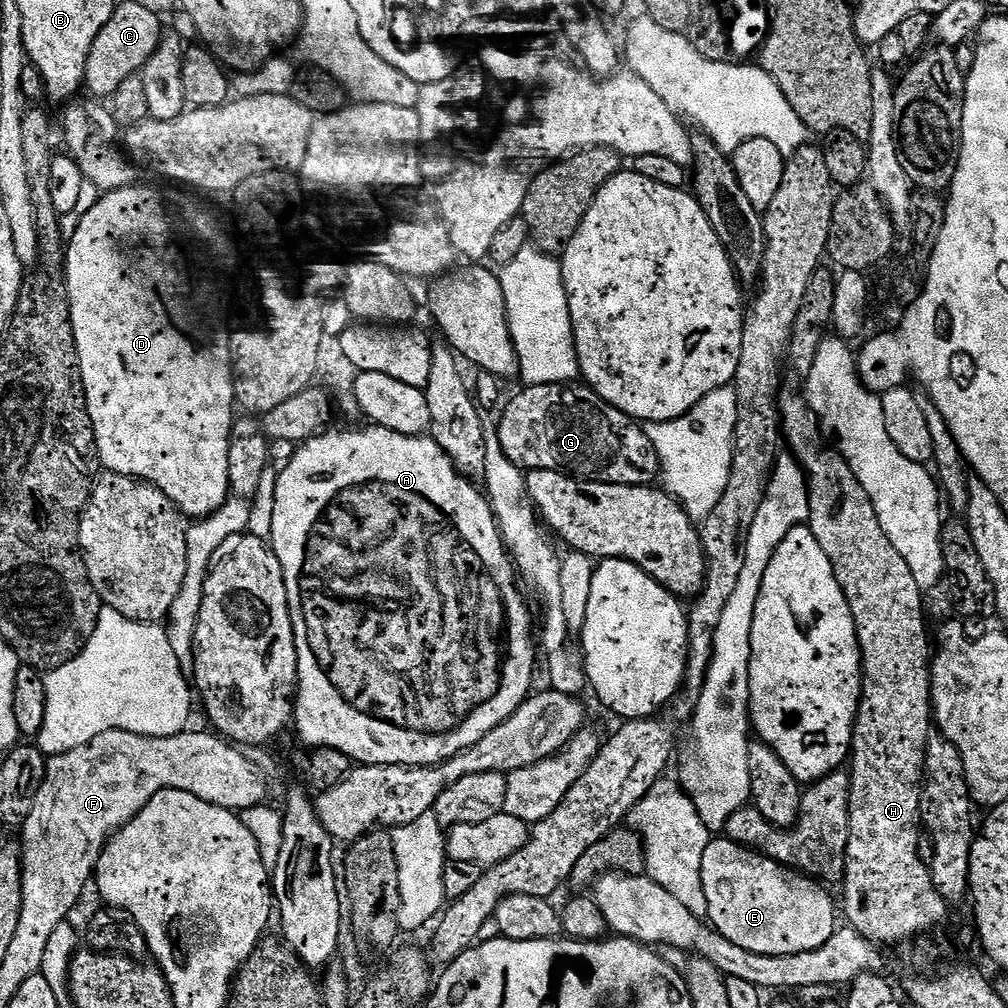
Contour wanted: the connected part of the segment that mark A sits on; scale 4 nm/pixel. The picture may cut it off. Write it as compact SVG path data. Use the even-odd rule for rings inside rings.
M368 426L365 432L359 432L356 428L344 428L341 432L332 431L325 430L318 436L312 436L309 440L303 441L293 451L297 452L289 458L288 465L279 469L277 493L274 494L273 532L270 546L276 551L276 557L282 566L282 574L286 578L286 594L288 595L290 618L294 626L294 638L298 650L298 683L294 705L294 728L300 731L300 736L305 740L305 745L308 748L333 748L361 765L401 764L403 768L431 768L432 765L446 762L457 756L458 753L466 751L470 746L482 742L482 738L486 738L486 734L490 734L490 730L494 730L494 726L506 722L506 718L510 718L510 714L514 714L514 710L518 710L518 706L522 706L522 702L528 699L533 691L532 675L536 672L536 656L538 660L538 648L534 643L534 628L532 632L532 616L528 613L527 606L524 605L523 594L516 589L518 573L508 553L504 550L500 528L496 524L492 508L488 504L487 495L468 477L460 475L459 470L450 462L450 458L445 456L441 448L436 445L431 435L407 436L379 426Z

